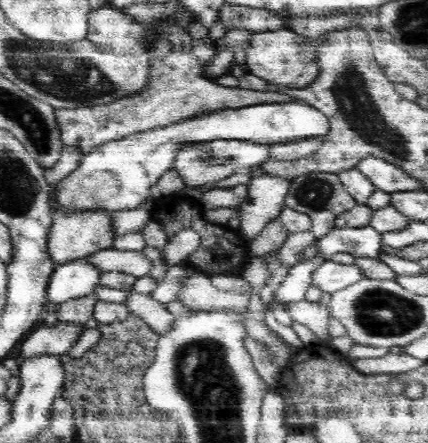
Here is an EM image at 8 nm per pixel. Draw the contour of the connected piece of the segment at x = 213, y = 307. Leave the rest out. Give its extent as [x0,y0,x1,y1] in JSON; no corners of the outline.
[178,273,251,311]

